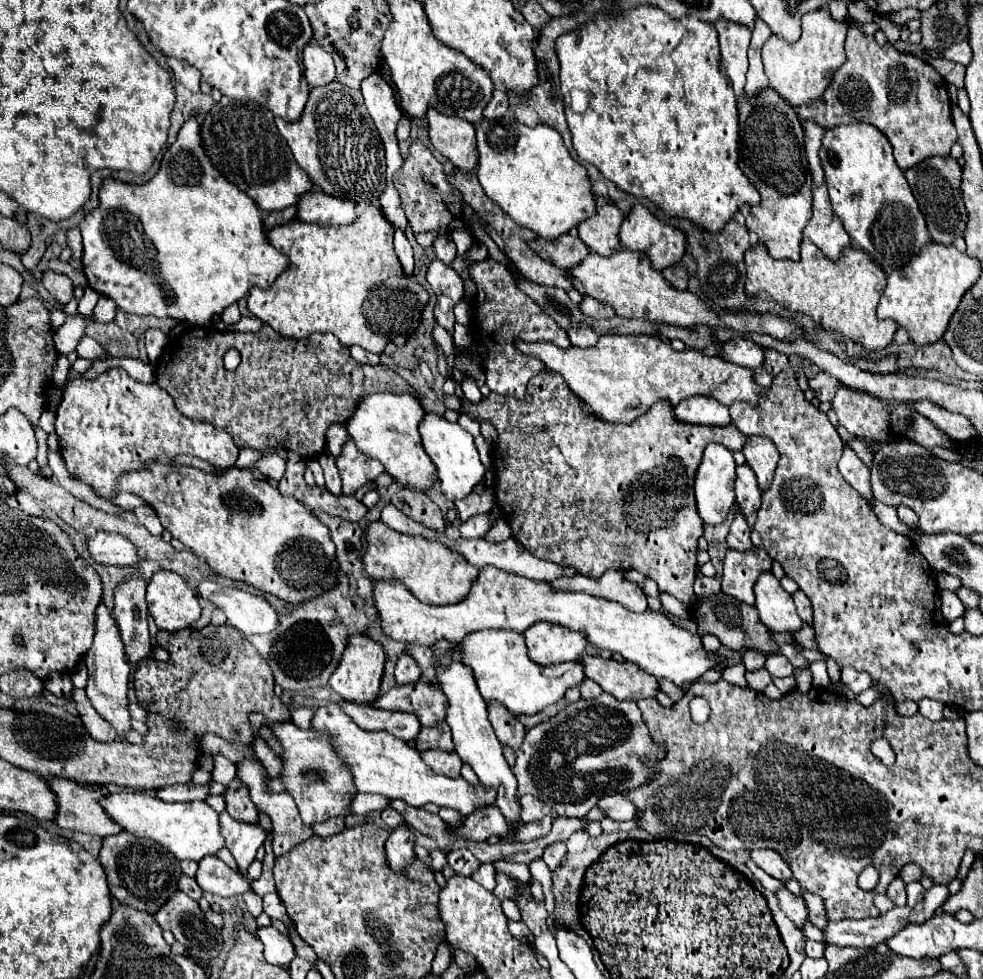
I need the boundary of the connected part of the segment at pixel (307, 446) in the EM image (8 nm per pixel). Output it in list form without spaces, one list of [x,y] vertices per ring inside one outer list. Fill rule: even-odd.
[[[266,323],[256,333],[226,333],[226,331],[212,329],[212,327],[208,327],[208,329],[206,327],[190,327],[190,329],[186,329],[182,335],[174,337],[166,345],[162,357],[158,359],[158,363],[156,363],[156,383],[174,397],[176,407],[178,407],[178,411],[182,411],[182,415],[186,415],[186,417],[190,417],[194,421],[206,421],[206,423],[210,423],[210,425],[214,425],[218,429],[228,431],[238,447],[252,447],[252,449],[266,449],[266,447],[270,447],[270,449],[276,449],[276,451],[280,451],[280,449],[294,449],[294,453],[298,453],[304,459],[316,457],[316,455],[320,455],[324,451],[324,435],[326,435],[328,427],[332,423],[346,423],[352,417],[356,401],[362,395],[378,393],[378,391],[412,393],[412,395],[416,395],[416,391],[412,387],[408,387],[408,383],[398,373],[394,373],[390,367],[386,367],[386,365],[360,365],[358,361],[354,361],[350,351],[348,351],[348,347],[340,345],[338,339],[334,335],[330,335],[330,333],[312,333],[310,337],[302,337],[302,339],[286,339],[280,333],[276,333],[274,329],[270,329],[270,325],[266,325]],[[230,347],[236,347],[240,351],[240,357],[242,357],[240,367],[234,369],[234,371],[226,371],[224,363],[222,363],[222,353],[226,353]]]

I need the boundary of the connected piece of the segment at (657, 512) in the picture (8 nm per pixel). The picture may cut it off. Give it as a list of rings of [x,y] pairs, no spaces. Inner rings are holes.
[[[542,371],[538,375],[534,375],[534,379],[530,379],[528,383],[528,393],[522,401],[514,399],[514,397],[502,397],[498,393],[490,393],[488,397],[482,397],[480,403],[470,403],[468,399],[462,399],[462,413],[470,415],[472,419],[486,419],[490,421],[496,431],[498,431],[498,441],[494,443],[490,457],[492,463],[496,465],[496,503],[500,507],[500,515],[506,519],[506,523],[512,527],[514,539],[518,543],[522,543],[534,557],[538,559],[546,559],[558,565],[566,565],[566,567],[574,567],[580,575],[586,577],[600,577],[604,571],[608,569],[618,569],[618,571],[628,571],[628,569],[636,569],[640,573],[644,573],[648,579],[654,579],[658,583],[660,591],[666,591],[670,595],[674,595],[676,599],[680,599],[682,603],[686,603],[688,607],[694,605],[696,595],[692,591],[692,583],[696,579],[696,551],[698,551],[698,537],[702,537],[704,533],[704,521],[698,515],[696,509],[696,499],[694,499],[694,477],[696,477],[696,469],[700,465],[702,459],[702,451],[708,443],[716,441],[722,443],[726,447],[730,447],[732,451],[740,451],[746,437],[744,433],[738,431],[736,425],[724,425],[724,427],[708,427],[708,425],[690,425],[690,423],[682,423],[676,419],[674,407],[666,405],[666,401],[658,401],[658,405],[652,405],[642,417],[638,417],[634,423],[630,425],[618,425],[618,423],[608,423],[602,421],[594,415],[586,415],[584,413],[584,403],[578,401],[578,397],[574,397],[574,393],[570,393],[568,385],[564,383],[562,375],[554,373],[554,371]]]

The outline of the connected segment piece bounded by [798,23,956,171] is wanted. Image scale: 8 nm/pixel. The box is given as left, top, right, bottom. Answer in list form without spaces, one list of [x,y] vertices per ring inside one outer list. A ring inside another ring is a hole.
[[[850,23],[848,25],[848,35],[846,35],[846,63],[834,73],[830,85],[826,87],[826,93],[818,97],[818,101],[806,103],[798,109],[802,119],[812,119],[824,129],[830,129],[834,125],[842,123],[870,123],[878,127],[888,141],[894,147],[894,159],[902,171],[914,167],[916,163],[940,155],[946,157],[950,155],[950,147],[956,141],[956,129],[950,117],[950,99],[948,99],[948,89],[946,81],[936,73],[932,65],[922,61],[920,57],[900,53],[894,45],[886,43],[880,47],[874,37],[868,37],[858,25]]]

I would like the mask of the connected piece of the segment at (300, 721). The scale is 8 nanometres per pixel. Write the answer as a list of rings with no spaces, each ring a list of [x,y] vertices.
[[[301,707],[292,713],[292,722],[301,729],[310,728],[315,707]]]

